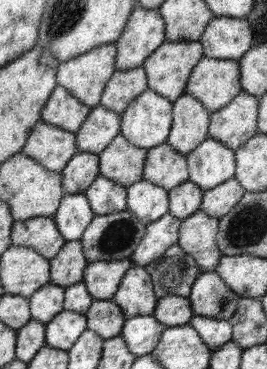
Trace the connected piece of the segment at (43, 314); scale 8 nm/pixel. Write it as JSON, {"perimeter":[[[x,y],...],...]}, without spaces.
{"perimeter":[[[51,282],[42,285],[31,297],[30,314],[41,323],[49,323],[63,310],[65,290]]]}

